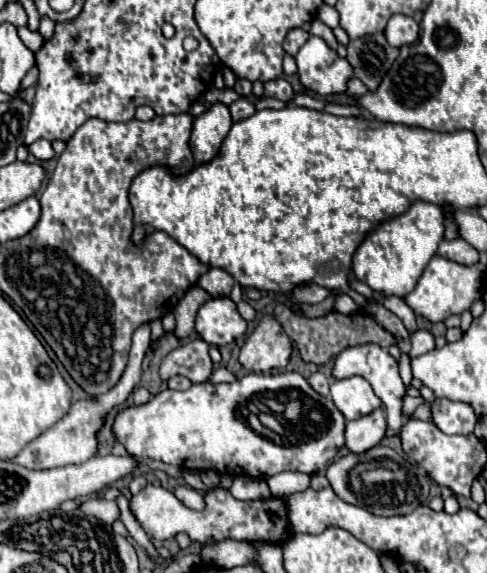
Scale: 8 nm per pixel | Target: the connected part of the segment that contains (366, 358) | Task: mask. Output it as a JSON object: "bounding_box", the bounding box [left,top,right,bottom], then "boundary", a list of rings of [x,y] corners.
{"bounding_box":[332,345,406,437],"boundary":[[[356,345],[352,349],[344,349],[344,353],[338,353],[334,357],[332,375],[334,375],[334,379],[348,379],[354,375],[364,377],[372,385],[374,393],[378,395],[378,399],[382,401],[382,405],[386,409],[386,423],[388,423],[386,437],[394,437],[400,433],[400,427],[402,427],[402,411],[400,409],[402,409],[402,397],[406,395],[406,389],[398,375],[398,363],[386,349],[382,349],[380,345]]]}

